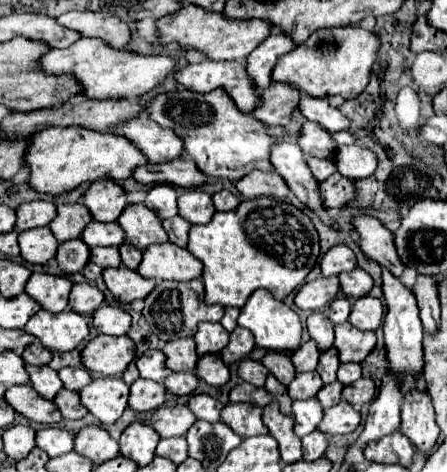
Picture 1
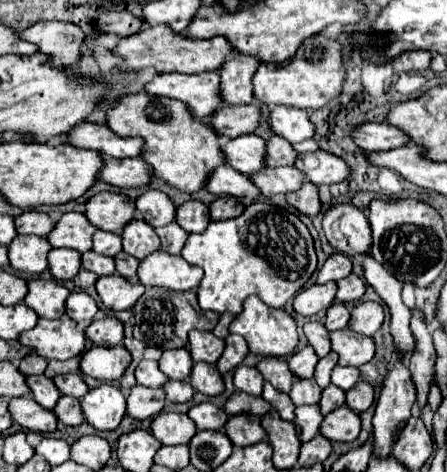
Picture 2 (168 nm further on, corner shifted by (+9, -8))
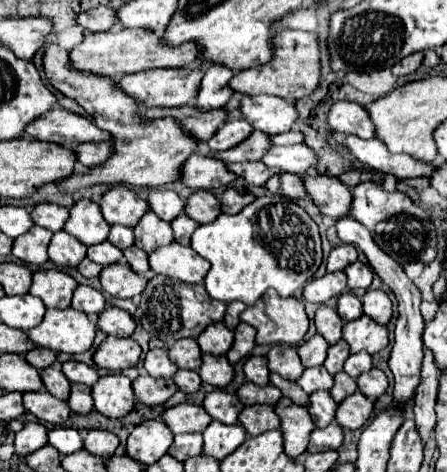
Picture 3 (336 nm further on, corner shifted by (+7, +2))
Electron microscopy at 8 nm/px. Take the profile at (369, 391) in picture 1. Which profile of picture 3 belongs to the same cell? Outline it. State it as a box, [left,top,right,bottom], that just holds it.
[356,368,388,400]

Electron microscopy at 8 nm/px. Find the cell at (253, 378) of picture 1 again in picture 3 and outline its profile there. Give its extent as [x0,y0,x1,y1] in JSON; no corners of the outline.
[244,356,268,386]

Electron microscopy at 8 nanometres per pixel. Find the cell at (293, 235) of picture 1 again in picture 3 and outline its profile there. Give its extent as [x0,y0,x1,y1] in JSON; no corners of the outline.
[192,194,322,306]

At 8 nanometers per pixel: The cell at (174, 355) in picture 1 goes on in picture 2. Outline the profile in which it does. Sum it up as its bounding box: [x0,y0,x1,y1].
[158,348,194,380]

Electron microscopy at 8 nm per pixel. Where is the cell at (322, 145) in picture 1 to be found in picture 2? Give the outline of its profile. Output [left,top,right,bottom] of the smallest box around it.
[268,136,298,166]

